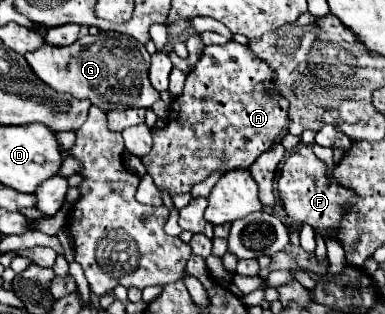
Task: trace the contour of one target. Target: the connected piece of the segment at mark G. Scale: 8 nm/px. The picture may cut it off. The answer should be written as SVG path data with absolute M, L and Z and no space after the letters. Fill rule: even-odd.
M122 33L84 35L68 47L50 47L28 53L28 65L58 93L70 93L76 99L90 99L102 111L126 111L132 107L150 107L160 99L148 81L150 55L144 45Z

